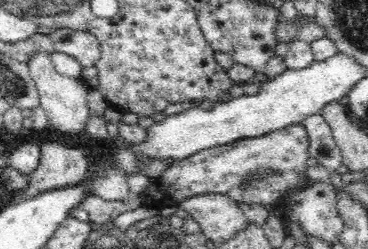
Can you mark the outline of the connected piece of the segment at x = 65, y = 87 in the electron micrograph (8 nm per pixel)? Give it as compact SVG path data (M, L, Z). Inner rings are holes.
M38 53L30 56L27 66L40 94L40 106L46 111L49 128L66 134L84 134L86 120L92 116L87 105L90 88L82 80L61 76L55 70L50 54Z

